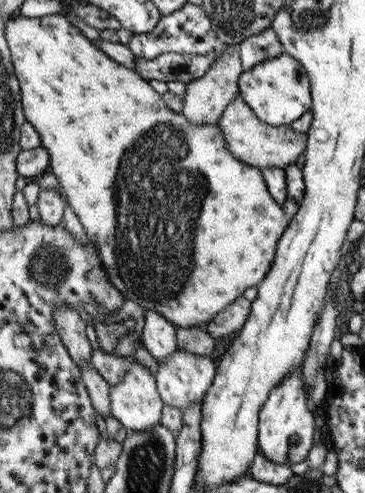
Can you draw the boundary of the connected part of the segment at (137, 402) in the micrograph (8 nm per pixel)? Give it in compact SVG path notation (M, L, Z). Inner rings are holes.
M129 360L129 367L123 374L121 381L111 387L111 415L119 420L127 430L148 430L161 424L163 400L157 389L157 382L153 372L142 366L136 360Z

